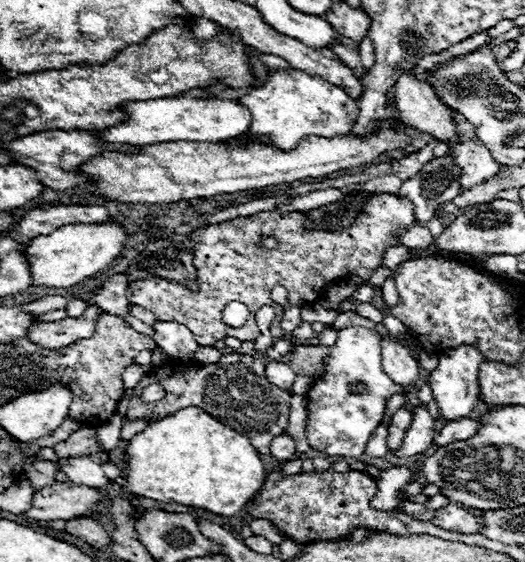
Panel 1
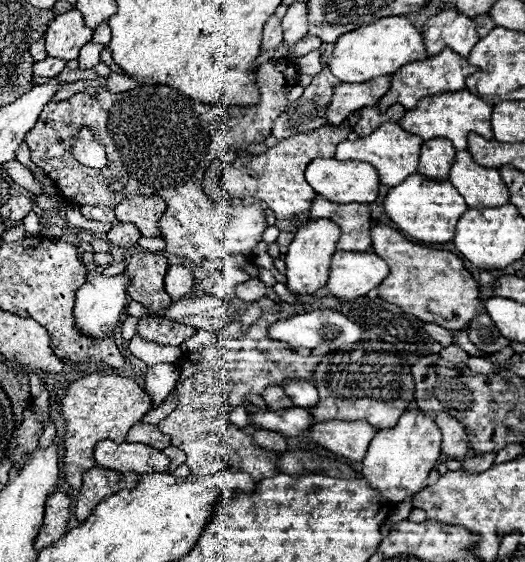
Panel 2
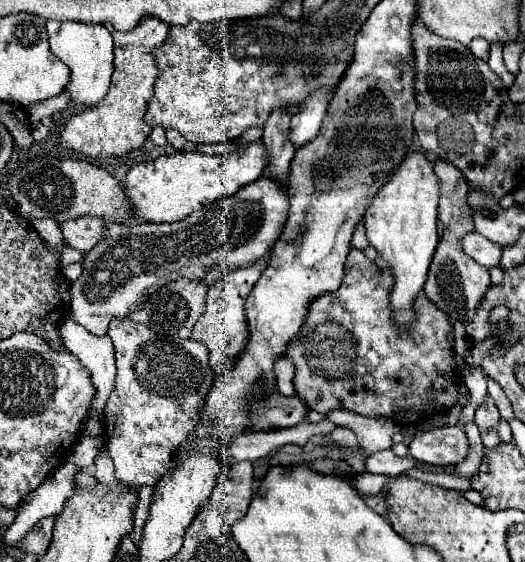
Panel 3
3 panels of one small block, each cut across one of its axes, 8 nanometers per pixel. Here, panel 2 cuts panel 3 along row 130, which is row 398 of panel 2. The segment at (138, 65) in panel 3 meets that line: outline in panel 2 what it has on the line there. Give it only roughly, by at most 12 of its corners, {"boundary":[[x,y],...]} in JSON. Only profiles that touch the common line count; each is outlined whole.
{"boundary":[[118,374],[62,398],[64,480],[82,488],[100,440],[124,442],[152,398]]}

